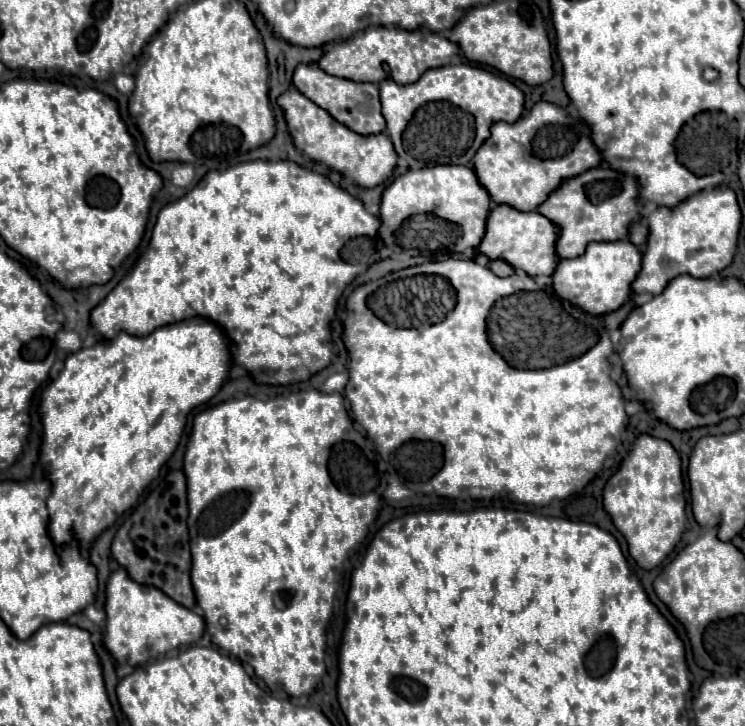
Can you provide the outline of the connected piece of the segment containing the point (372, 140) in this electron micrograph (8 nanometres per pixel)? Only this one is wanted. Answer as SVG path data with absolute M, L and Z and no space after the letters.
M290 87L286 93L278 97L278 105L284 111L284 119L292 135L294 147L304 155L308 155L312 161L320 161L330 169L336 169L338 173L350 177L360 187L376 187L392 175L398 155L384 133L362 137L350 131L348 127L334 121L324 109L320 109L302 93L298 93L294 87Z

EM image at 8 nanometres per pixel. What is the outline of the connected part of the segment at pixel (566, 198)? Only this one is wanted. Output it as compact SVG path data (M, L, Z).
M602 163L572 179L564 179L560 187L540 203L538 213L558 227L556 255L560 259L574 259L586 251L590 241L620 241L628 237L628 225L638 219L638 181Z

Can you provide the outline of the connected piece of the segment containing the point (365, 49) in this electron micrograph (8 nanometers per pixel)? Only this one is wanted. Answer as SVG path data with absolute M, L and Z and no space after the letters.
M376 27L376 29L366 29L352 43L332 47L318 61L318 67L328 75L350 79L356 83L362 83L362 81L380 83L384 79L394 79L400 85L408 85L420 79L420 75L432 67L450 65L456 53L458 53L458 47L454 43L426 29L404 31L396 27Z

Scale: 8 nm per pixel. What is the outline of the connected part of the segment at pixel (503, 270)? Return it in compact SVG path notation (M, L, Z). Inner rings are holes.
M490 261L488 267L490 267L490 271L492 271L494 275L498 275L498 277L508 277L508 275L514 273L514 269L512 269L508 263L504 263L504 261Z

